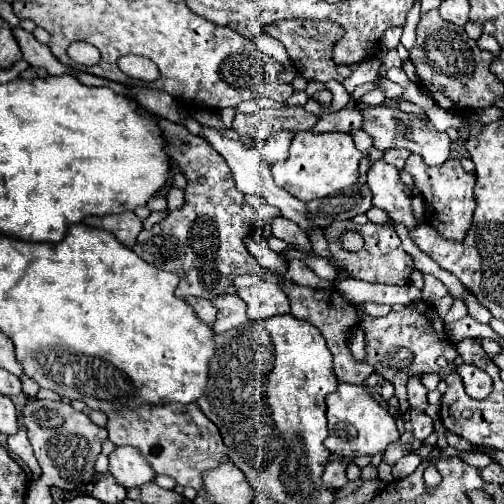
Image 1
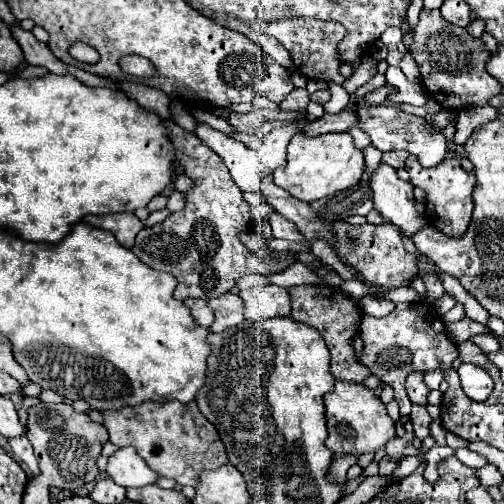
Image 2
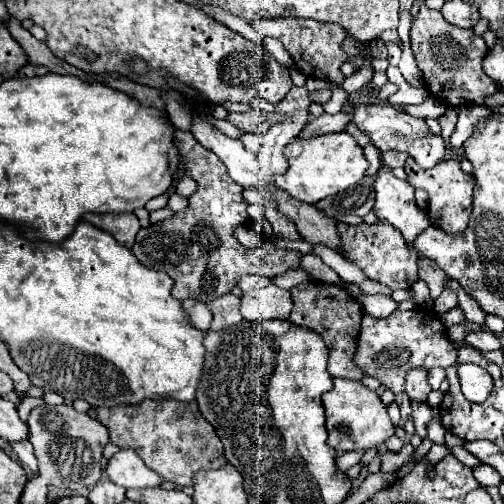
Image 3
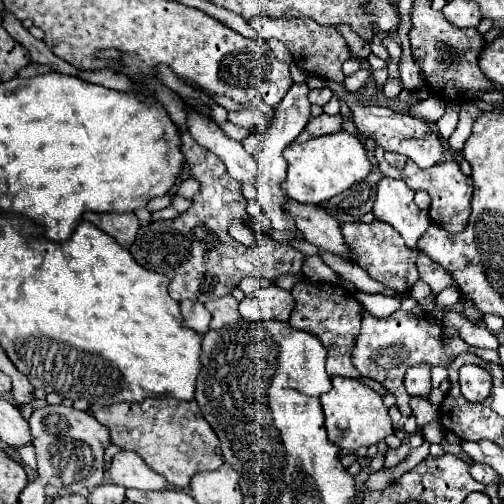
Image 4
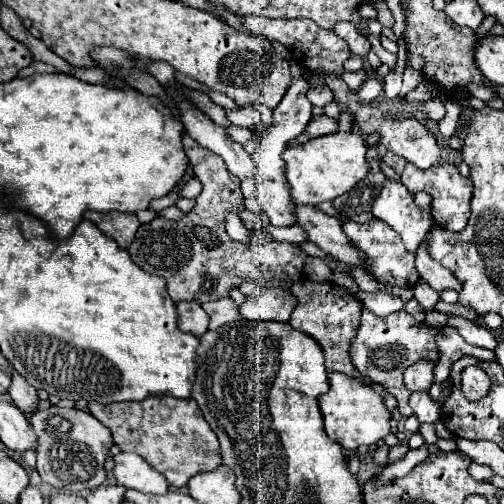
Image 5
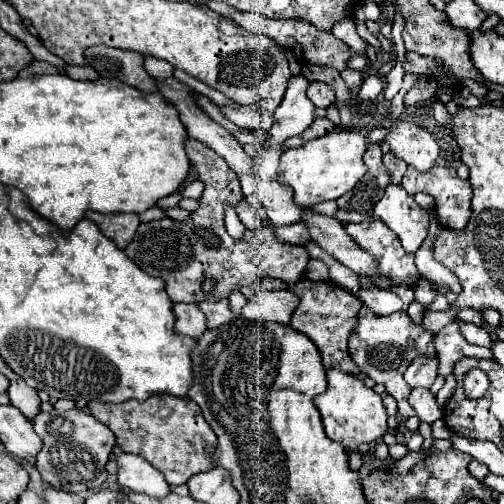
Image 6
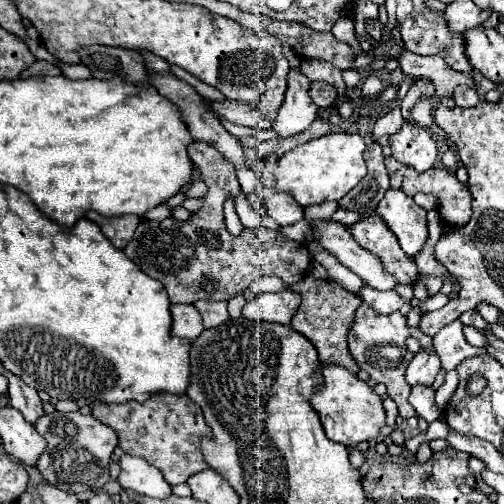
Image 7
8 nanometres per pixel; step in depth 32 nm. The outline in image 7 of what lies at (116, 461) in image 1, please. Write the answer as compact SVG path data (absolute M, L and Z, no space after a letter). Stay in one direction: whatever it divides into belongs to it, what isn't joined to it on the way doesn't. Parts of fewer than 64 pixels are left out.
M124 454L118 464L120 464L118 482L124 490L132 490L136 494L146 494L152 498L164 498L172 494L172 488L164 480L162 472L148 464L144 458Z

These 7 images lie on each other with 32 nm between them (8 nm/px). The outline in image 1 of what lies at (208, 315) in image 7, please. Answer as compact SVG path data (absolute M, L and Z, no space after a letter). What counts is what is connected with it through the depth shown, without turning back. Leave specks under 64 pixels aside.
M232 294L232 296L216 296L214 306L218 308L218 314L216 314L216 322L212 324L212 328L218 334L248 322L248 308L236 294Z

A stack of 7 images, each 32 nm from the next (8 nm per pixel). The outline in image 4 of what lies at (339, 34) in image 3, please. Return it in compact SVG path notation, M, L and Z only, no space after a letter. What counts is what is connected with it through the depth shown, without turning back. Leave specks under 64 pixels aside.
M256 18L256 20L250 20L250 26L264 38L280 40L292 52L296 66L304 70L308 76L318 76L318 78L336 80L336 82L344 80L342 64L344 60L350 58L350 52L338 26L322 26L310 18L280 18L280 20Z

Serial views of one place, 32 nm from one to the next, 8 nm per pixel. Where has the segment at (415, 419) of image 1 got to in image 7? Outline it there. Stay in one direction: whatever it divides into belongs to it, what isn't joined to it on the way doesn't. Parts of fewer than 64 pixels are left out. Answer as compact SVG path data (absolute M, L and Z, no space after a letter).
M412 388L408 402L414 406L414 410L418 412L420 418L424 418L426 422L434 422L442 416L442 410L438 408L436 400L434 400L434 390L432 388Z

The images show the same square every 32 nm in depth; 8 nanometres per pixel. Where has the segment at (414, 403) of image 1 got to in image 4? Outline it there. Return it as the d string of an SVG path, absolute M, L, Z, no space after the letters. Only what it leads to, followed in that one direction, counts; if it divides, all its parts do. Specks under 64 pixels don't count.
M428 366L408 368L406 378L404 378L404 384L406 384L406 392L410 396L426 398L430 394L430 390L432 390L432 384L430 384L430 368Z

